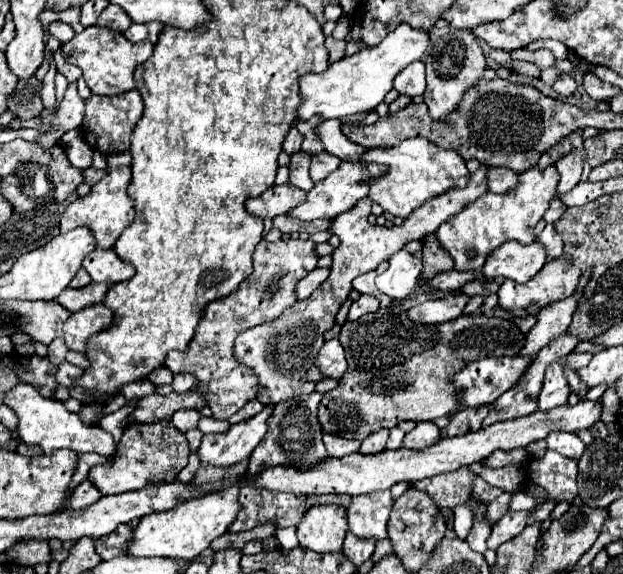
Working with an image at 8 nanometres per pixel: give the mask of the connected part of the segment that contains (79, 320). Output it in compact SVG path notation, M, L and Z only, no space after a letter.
M91 304L79 312L73 312L67 322L63 324L63 332L65 332L65 344L69 350L75 352L85 352L87 340L105 330L113 320L111 310L105 304Z

